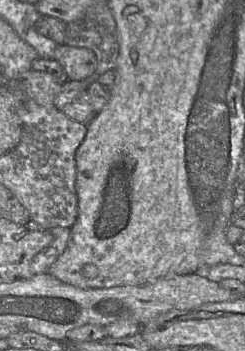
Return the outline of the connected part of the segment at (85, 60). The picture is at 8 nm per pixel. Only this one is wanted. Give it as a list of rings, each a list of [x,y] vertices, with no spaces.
[[[58,45],[53,59],[62,66],[69,81],[85,80],[96,70],[96,56],[86,48]]]

